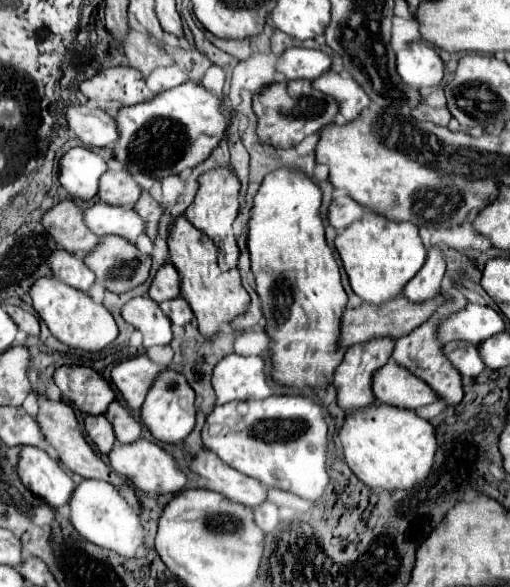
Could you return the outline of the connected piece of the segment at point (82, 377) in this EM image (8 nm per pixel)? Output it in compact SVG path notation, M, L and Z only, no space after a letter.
M59 366L55 384L63 394L63 400L83 414L105 414L109 404L117 398L103 374L87 366Z

